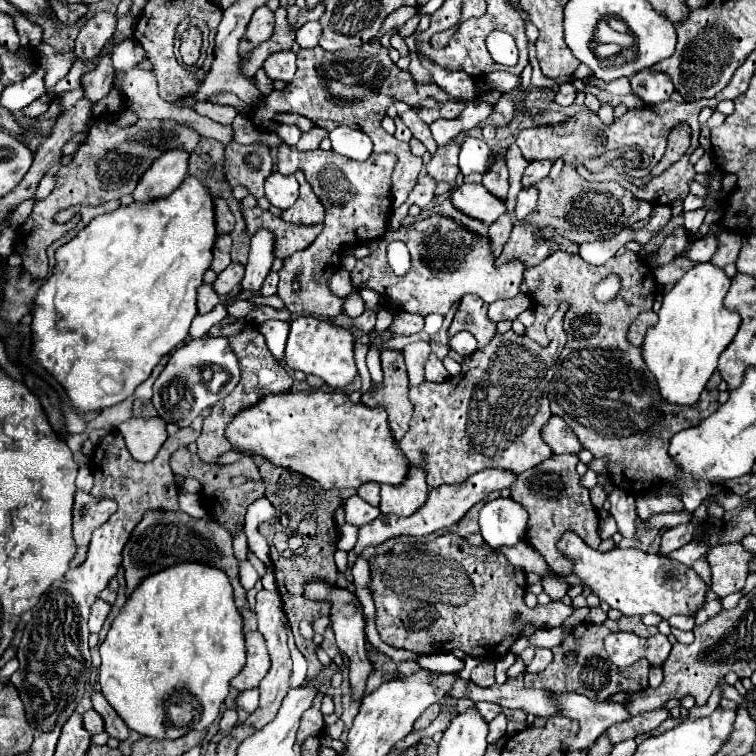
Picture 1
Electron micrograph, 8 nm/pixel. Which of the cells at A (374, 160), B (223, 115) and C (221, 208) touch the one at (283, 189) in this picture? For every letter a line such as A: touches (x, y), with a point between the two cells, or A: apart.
A: touches (285, 174)
B: apart
C: apart

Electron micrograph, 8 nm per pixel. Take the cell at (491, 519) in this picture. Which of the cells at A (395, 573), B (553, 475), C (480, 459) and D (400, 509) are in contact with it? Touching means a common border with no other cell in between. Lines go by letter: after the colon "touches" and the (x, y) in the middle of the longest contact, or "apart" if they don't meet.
A: touches (489, 546)
B: touches (526, 511)
C: apart
D: apart

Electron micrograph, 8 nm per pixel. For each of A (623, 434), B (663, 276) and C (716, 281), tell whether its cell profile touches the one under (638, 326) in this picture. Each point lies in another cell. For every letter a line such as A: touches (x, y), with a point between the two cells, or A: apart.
A: touches (630, 324)
B: apart
C: touches (648, 328)

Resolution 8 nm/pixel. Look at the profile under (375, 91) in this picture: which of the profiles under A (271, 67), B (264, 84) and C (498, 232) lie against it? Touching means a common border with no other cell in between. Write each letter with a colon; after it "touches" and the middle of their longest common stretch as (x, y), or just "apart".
A: touches (296, 69)
B: touches (269, 93)
C: apart

